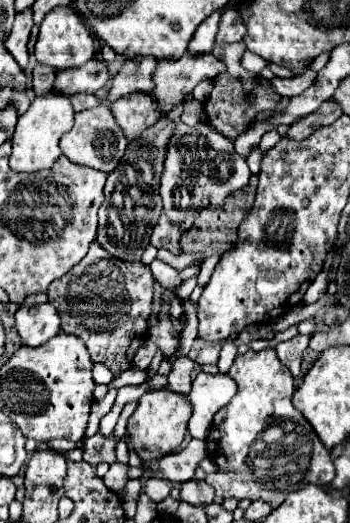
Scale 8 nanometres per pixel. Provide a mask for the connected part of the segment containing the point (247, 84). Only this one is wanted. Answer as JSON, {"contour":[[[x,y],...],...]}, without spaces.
{"contour":[[[222,44],[220,48],[212,50],[212,54],[226,64],[226,72],[214,80],[214,90],[208,96],[208,100],[204,102],[206,122],[216,132],[220,132],[222,136],[226,136],[232,142],[236,140],[236,136],[240,136],[254,122],[254,116],[258,112],[274,110],[278,100],[280,100],[280,96],[272,90],[268,80],[264,80],[264,78],[260,78],[252,72],[246,72],[240,66],[240,56],[242,56],[244,50],[246,48],[240,48],[240,44]]]}

